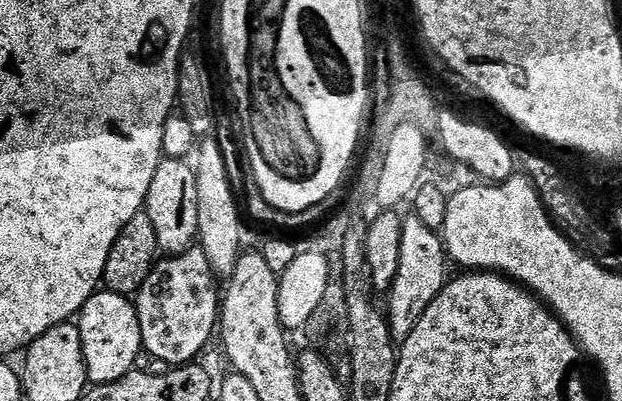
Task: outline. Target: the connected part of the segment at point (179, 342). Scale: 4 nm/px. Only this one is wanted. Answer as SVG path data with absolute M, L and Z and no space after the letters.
M192 245L180 255L167 255L156 262L155 268L145 277L145 285L133 299L135 312L141 325L143 351L151 359L167 361L172 365L196 362L207 347L211 334L216 334L221 323L221 283L212 269L209 259L199 245Z

